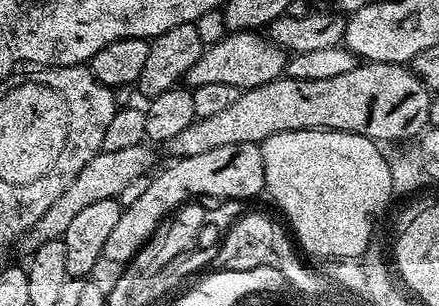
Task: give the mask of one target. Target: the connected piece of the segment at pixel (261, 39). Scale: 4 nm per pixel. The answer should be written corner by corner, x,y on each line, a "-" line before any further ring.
232,31
203,50
196,65
188,69
184,83
190,89
219,81
239,89
259,87
271,83
273,79
283,78
287,58
287,52
271,43
265,34
257,31

